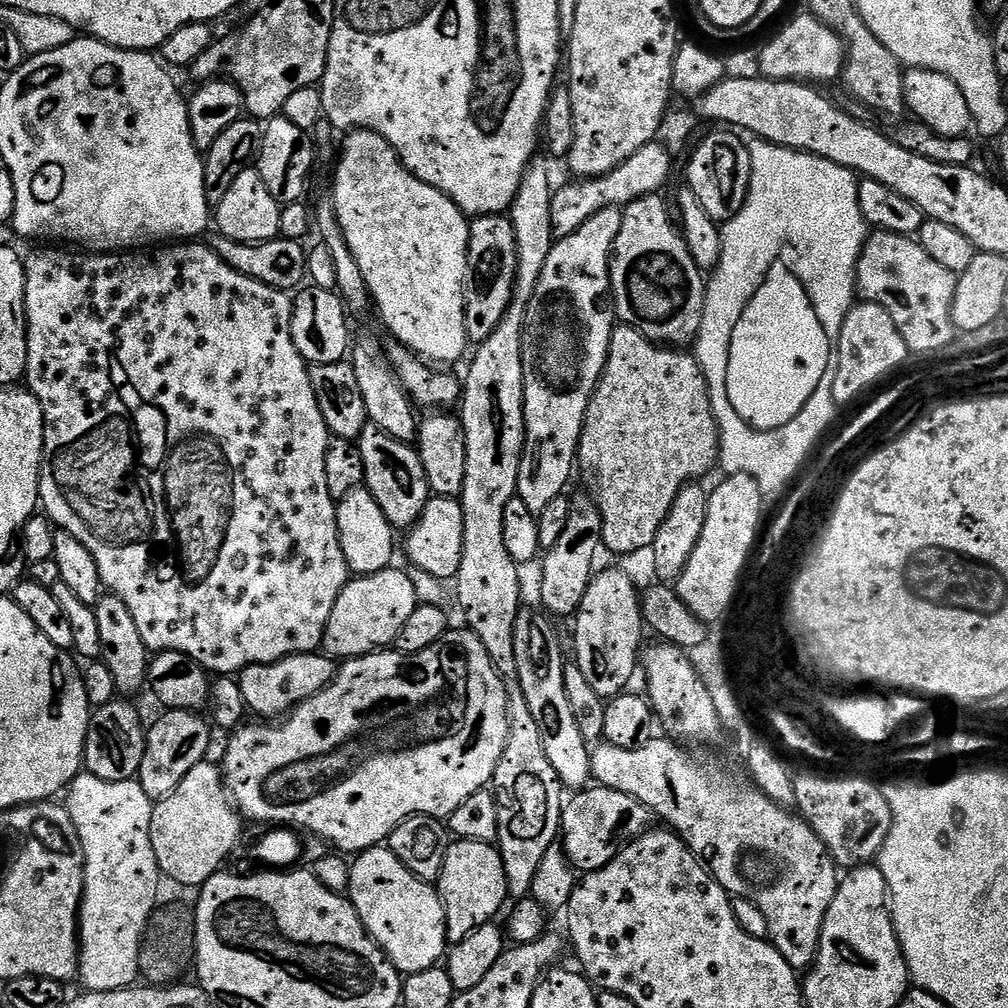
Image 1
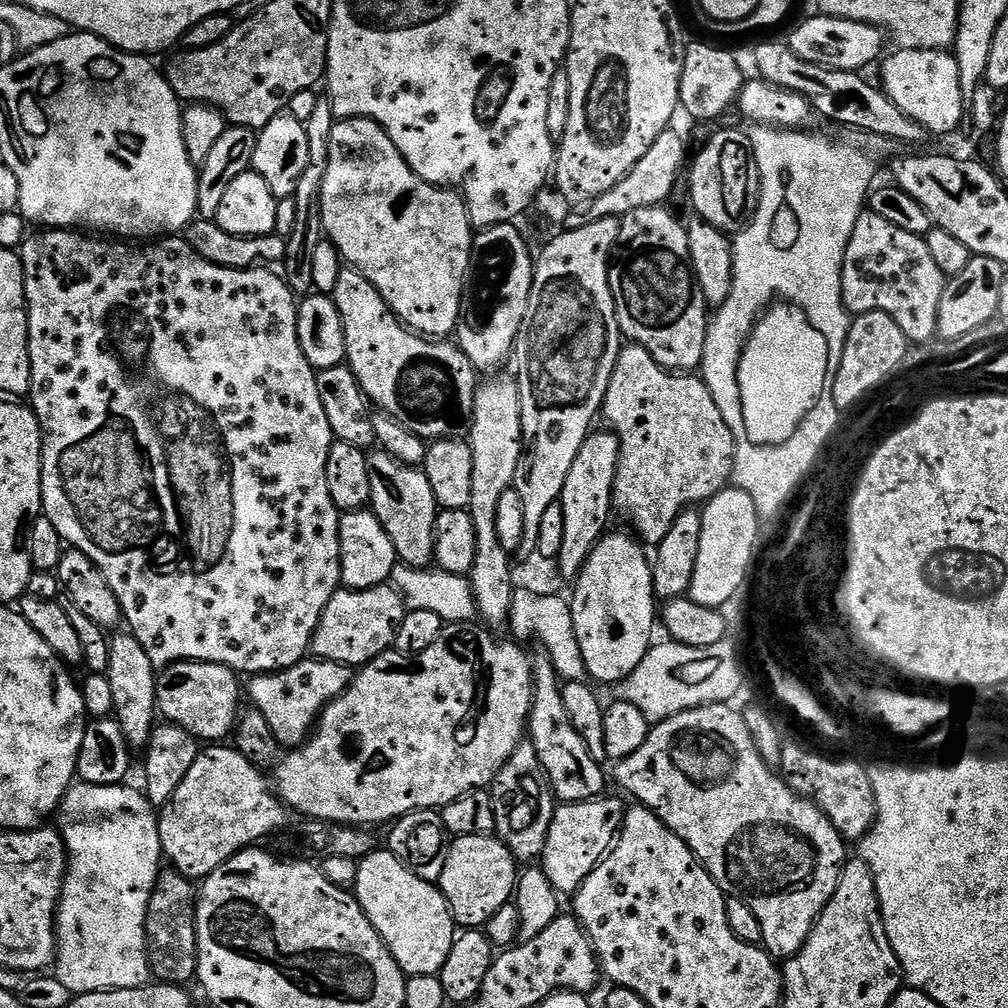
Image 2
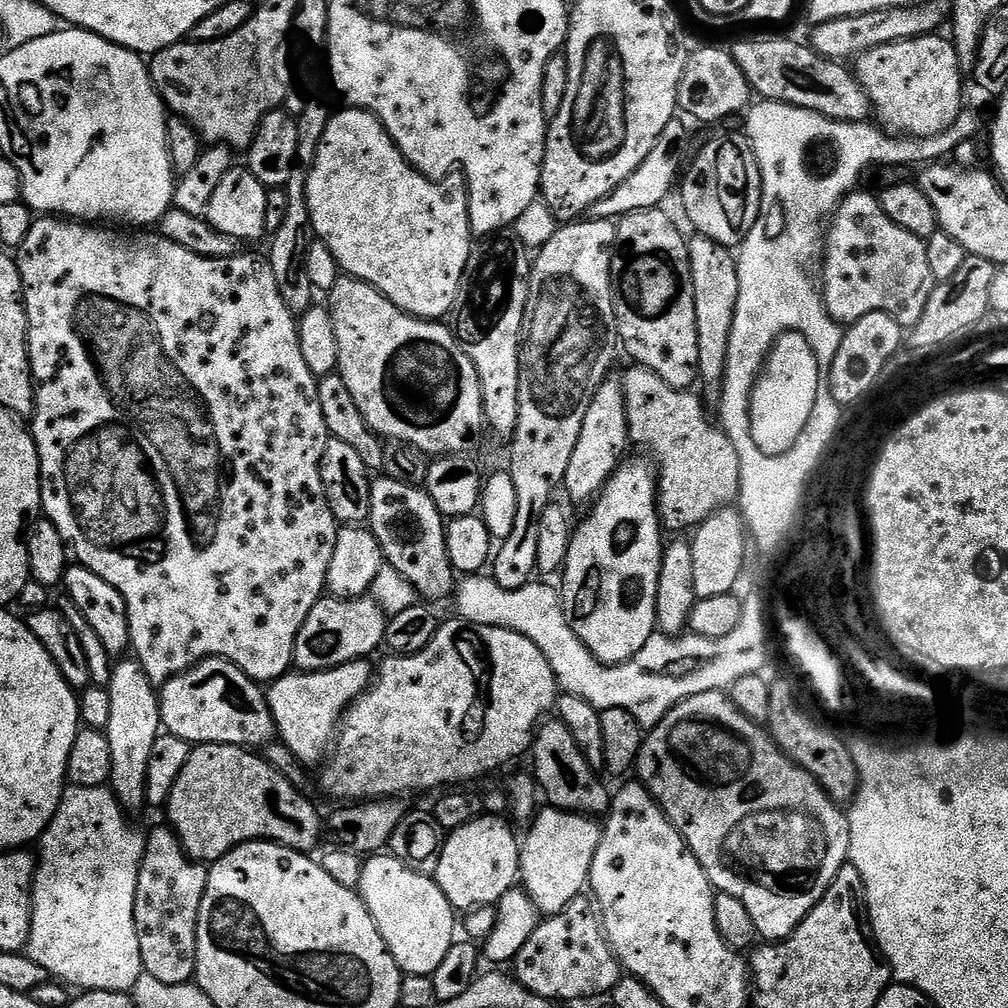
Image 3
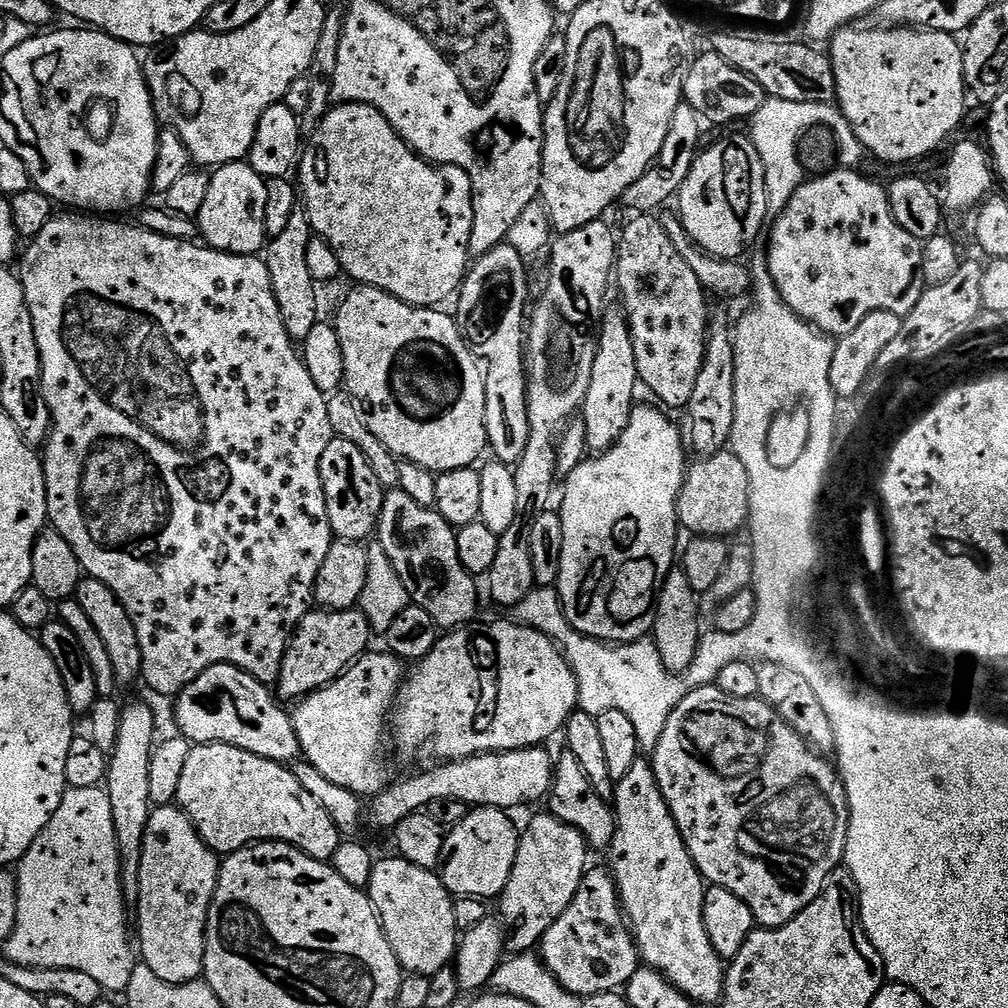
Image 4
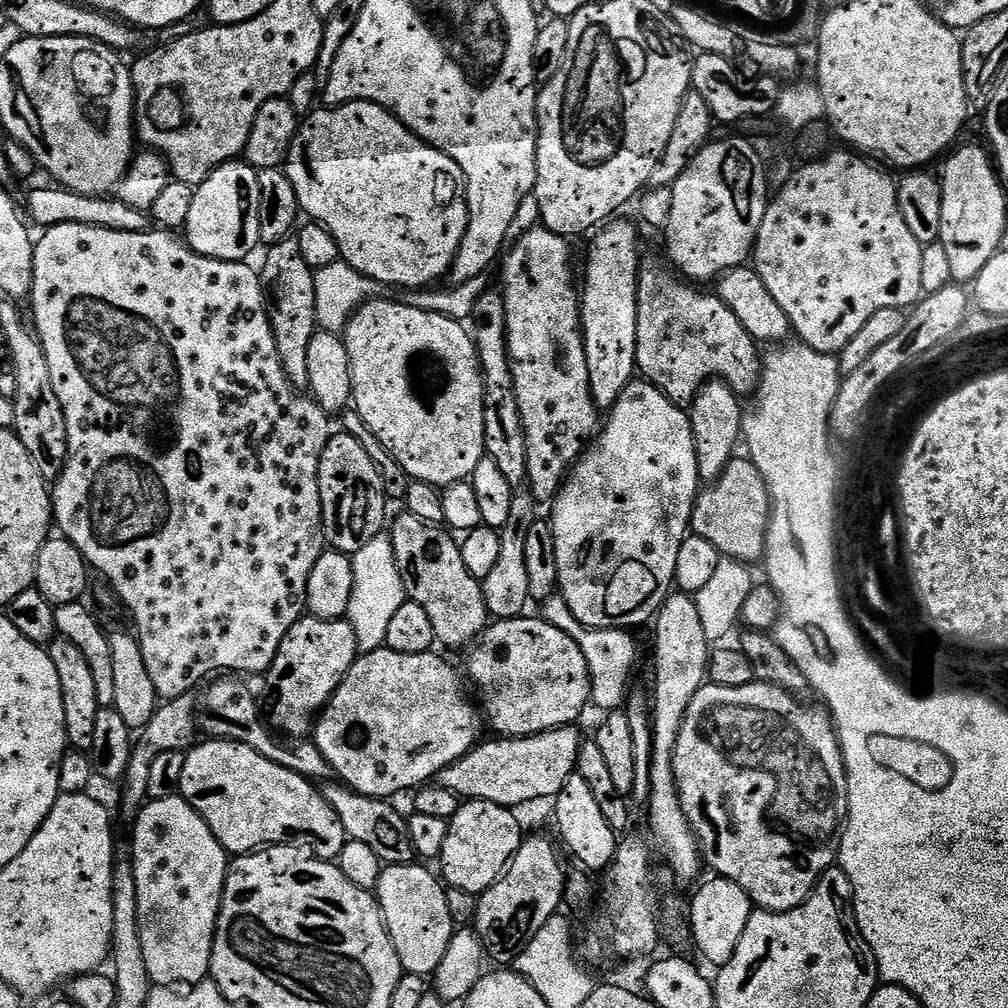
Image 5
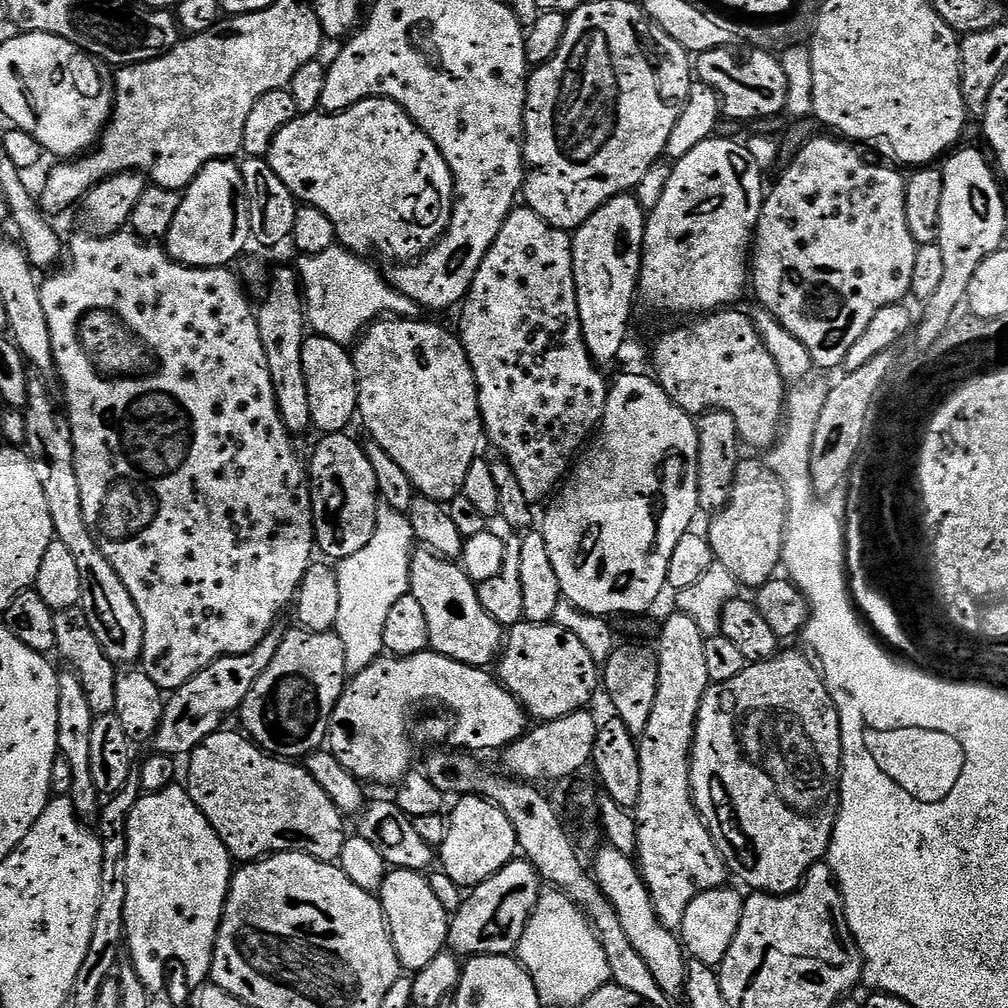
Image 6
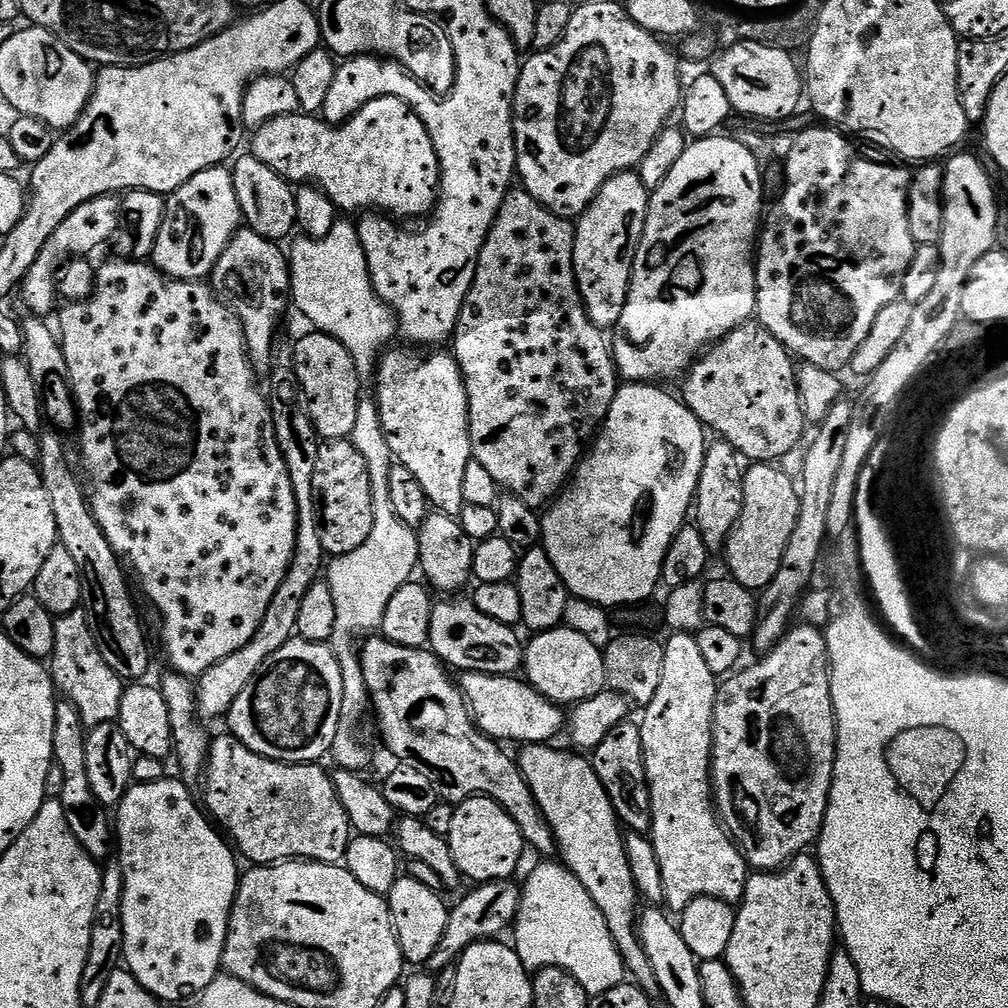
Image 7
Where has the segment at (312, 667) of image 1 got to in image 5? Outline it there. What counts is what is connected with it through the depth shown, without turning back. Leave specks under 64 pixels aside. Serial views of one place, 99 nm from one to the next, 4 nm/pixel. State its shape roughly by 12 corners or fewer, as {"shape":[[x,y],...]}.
{"shape":[[438,652],[357,655],[314,725],[353,792],[396,798],[476,747]]}

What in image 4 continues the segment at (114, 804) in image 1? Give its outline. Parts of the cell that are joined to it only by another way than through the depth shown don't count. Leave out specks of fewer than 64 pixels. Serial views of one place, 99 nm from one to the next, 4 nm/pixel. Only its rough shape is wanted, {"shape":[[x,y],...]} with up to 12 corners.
{"shape":[[103,787],[15,865],[3,959],[123,993],[138,963]]}

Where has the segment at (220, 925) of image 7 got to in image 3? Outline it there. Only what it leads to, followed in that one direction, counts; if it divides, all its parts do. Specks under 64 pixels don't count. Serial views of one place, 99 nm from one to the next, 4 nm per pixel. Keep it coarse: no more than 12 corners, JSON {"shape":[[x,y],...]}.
{"shape":[[171,827],[144,841],[134,922],[145,973],[196,975],[208,868]]}

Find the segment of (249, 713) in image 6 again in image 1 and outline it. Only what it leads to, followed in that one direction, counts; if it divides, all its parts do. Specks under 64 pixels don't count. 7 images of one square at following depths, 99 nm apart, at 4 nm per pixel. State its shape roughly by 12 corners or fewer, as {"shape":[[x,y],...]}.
{"shape":[[407,571],[349,579],[323,651],[343,662],[395,645],[417,603]]}

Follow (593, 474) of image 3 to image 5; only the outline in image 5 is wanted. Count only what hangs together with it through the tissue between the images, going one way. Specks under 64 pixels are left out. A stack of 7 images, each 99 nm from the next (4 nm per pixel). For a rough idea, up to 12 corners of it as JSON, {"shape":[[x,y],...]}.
{"shape":[[636,228],[591,237],[579,293],[597,409],[634,379]]}

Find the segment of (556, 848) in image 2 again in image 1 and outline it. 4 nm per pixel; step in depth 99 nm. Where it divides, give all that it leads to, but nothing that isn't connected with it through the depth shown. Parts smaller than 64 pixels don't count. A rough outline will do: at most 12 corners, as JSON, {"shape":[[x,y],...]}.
{"shape":[[589,786],[560,813],[577,873],[605,868],[649,827],[630,794]]}

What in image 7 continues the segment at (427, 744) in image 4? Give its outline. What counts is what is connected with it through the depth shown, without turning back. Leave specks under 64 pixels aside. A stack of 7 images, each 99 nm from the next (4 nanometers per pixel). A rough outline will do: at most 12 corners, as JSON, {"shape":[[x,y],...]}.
{"shape":[[561,626],[527,641],[522,676],[554,704],[605,691],[604,654]]}

